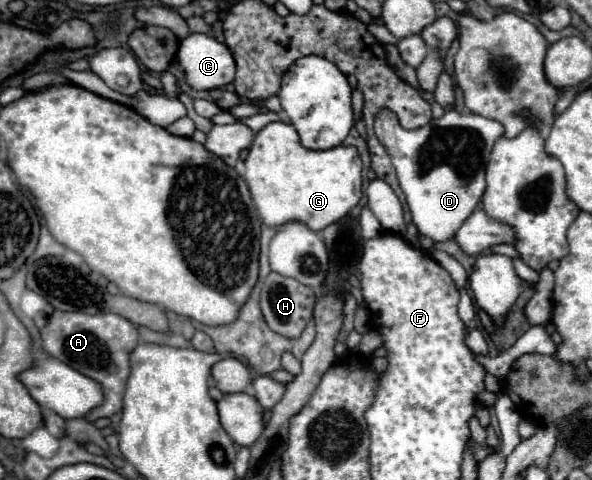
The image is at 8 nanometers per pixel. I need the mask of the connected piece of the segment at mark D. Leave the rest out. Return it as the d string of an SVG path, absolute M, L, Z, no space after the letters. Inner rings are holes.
M382 110L376 116L374 132L392 158L418 232L432 242L452 240L484 194L486 162L494 140L504 134L504 126L480 114L448 110L442 118L430 120L422 128L404 130L392 112Z

